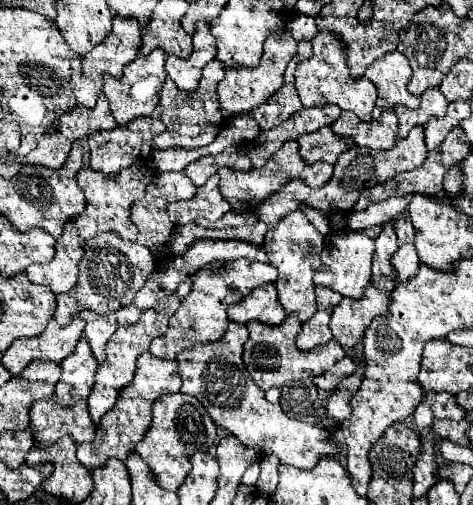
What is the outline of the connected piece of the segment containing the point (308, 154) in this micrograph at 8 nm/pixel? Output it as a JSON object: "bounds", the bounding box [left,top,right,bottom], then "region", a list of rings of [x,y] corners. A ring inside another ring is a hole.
{"bounds":[298,127,350,165],"region":[[[324,127],[320,131],[314,131],[312,135],[300,135],[298,149],[300,149],[300,157],[307,164],[326,161],[326,163],[334,165],[336,159],[340,157],[340,153],[350,149],[350,143],[346,139],[340,139],[338,135],[334,135],[330,127]]]}

